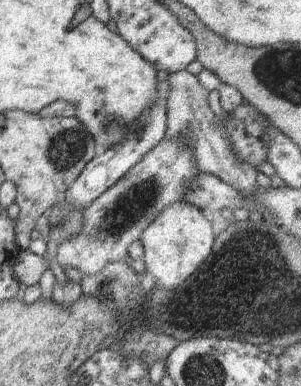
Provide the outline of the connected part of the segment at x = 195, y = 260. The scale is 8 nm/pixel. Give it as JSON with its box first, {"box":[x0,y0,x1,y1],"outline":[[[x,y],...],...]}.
{"box":[141,201,215,289],"outline":[[[185,201],[174,202],[165,207],[141,235],[144,250],[141,260],[145,263],[147,273],[155,278],[155,286],[175,289],[211,254],[215,237],[210,220],[201,210]]]}

